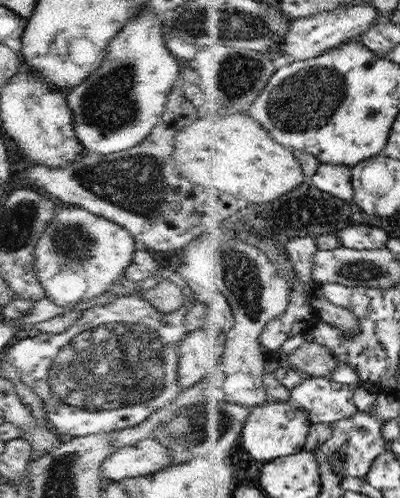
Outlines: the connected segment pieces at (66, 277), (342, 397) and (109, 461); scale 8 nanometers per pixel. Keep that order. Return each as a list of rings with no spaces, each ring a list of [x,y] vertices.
[[[68,207],[58,208],[54,218],[50,220],[48,228],[40,234],[36,248],[34,248],[34,268],[38,284],[46,292],[48,297],[56,306],[62,308],[74,308],[78,302],[84,302],[108,292],[109,286],[119,276],[126,272],[126,267],[132,264],[134,251],[138,248],[133,236],[119,224],[88,212],[85,208]]]
[[[308,377],[303,384],[291,390],[291,400],[300,408],[307,410],[313,423],[334,424],[344,418],[351,417],[358,408],[354,407],[352,397],[357,390],[357,384],[340,384],[329,378]]]
[[[148,437],[108,455],[100,465],[100,476],[105,481],[120,481],[151,475],[170,466],[172,457],[162,442]]]

